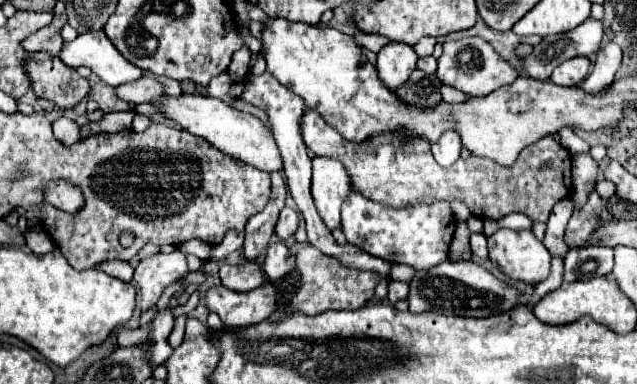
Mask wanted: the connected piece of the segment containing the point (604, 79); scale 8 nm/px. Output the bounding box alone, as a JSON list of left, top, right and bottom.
[581,42,621,94]

